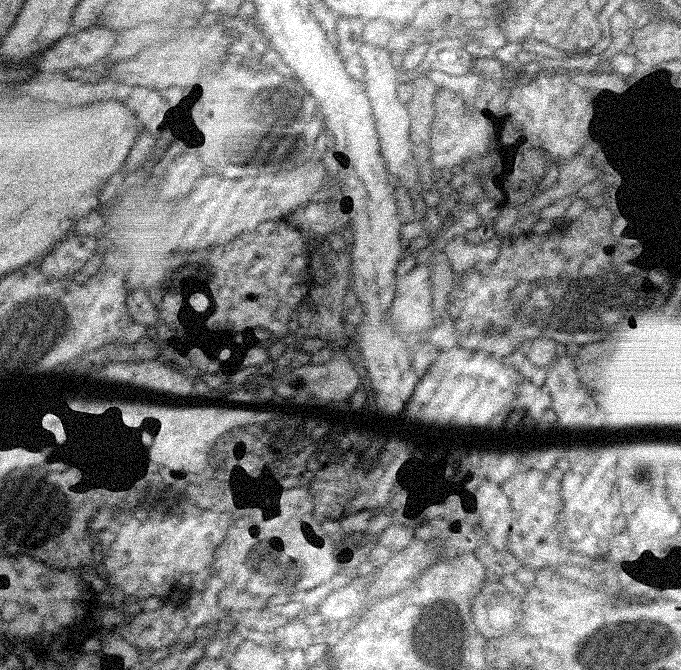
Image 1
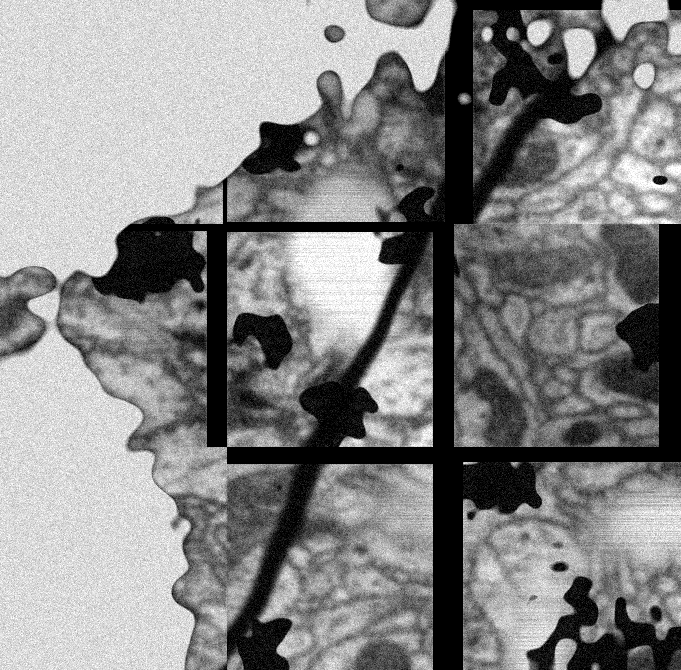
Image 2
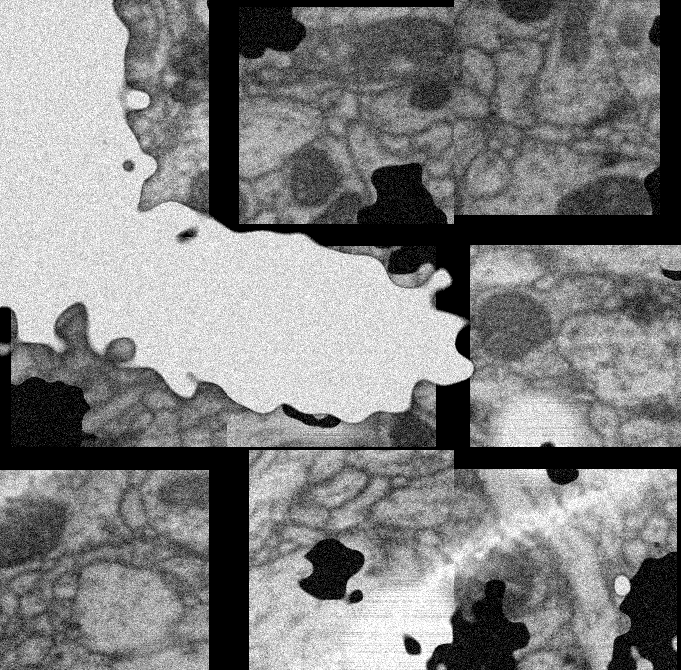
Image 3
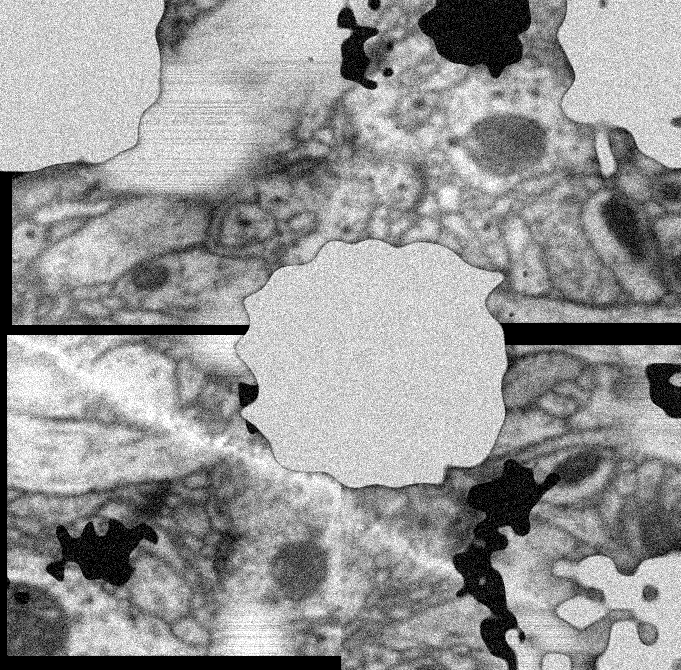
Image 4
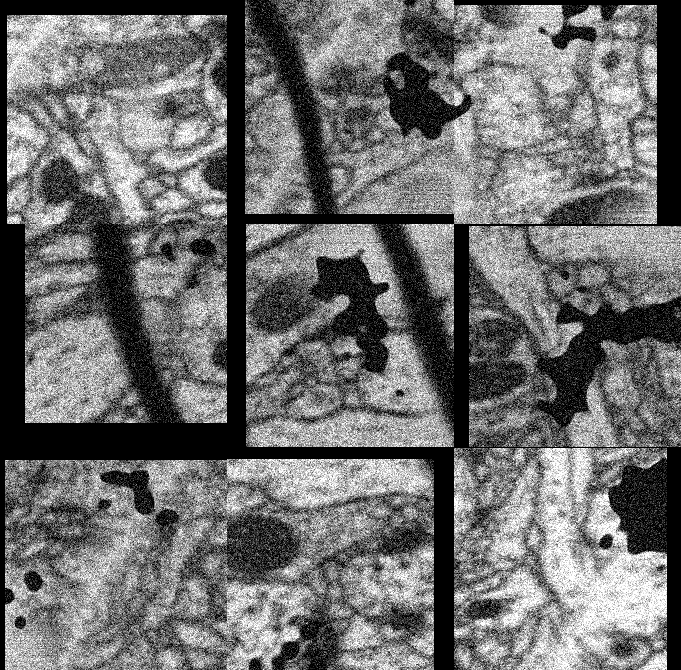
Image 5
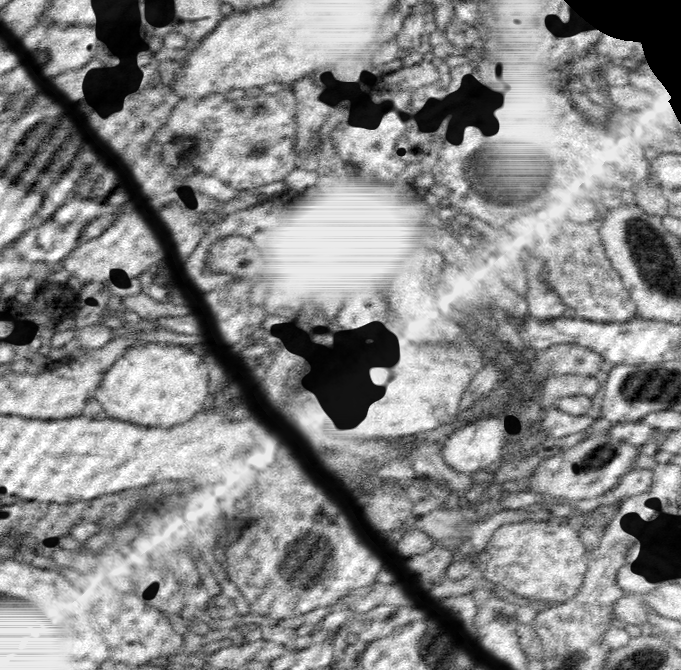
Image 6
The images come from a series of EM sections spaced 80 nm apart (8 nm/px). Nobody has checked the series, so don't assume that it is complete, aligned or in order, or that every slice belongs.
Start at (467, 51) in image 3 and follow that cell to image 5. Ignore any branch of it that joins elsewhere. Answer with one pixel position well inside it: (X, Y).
(459, 128)

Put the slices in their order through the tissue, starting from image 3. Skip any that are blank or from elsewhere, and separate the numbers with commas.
3, 1, 5, 2, 6, 4

